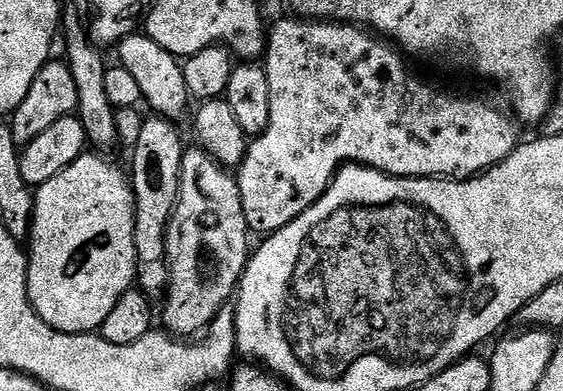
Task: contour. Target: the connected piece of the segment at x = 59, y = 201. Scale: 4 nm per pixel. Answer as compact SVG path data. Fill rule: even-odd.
M86 153L59 177L36 188L27 254L29 303L37 316L68 335L100 332L111 309L119 305L137 277L130 176L103 156Z

